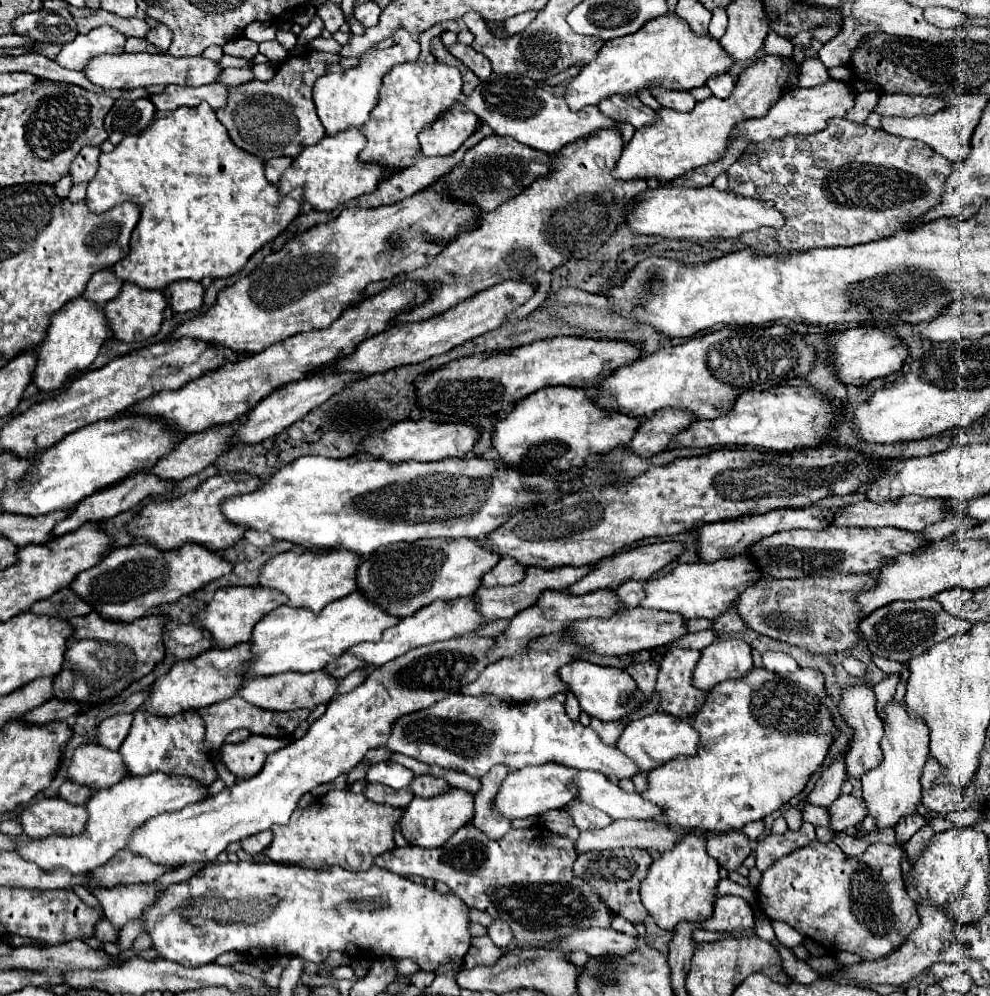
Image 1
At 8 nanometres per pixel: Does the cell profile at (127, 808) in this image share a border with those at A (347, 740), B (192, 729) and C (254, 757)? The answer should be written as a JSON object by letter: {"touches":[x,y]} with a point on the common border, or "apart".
{"A":{"touches":[159,814]},"B":{"touches":[168,775]},"C":"apart"}

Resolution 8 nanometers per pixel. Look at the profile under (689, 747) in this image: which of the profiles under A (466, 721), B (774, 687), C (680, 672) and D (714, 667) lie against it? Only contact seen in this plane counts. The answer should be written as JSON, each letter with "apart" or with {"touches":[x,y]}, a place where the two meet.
{"A":{"touches":[628,759]},"B":{"touches":[681,755]},"C":{"touches":[675,716]},"D":"apart"}

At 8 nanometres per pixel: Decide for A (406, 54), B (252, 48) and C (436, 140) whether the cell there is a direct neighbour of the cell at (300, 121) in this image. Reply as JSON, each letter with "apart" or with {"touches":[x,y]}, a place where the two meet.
{"A":{"touches":[315,106]},"B":"apart","C":"apart"}

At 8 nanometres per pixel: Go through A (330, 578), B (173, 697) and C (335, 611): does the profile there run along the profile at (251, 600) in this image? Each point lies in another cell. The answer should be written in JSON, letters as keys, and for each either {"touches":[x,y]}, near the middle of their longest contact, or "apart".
{"A":{"touches":[274,590]},"B":{"touches":[232,647]},"C":{"touches":[262,617]}}

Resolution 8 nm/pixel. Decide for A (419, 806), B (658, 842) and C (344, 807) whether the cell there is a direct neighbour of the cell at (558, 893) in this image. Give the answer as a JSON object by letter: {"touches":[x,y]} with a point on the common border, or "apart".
{"A":{"touches":[441,844]},"B":{"touches":[574,849]},"C":{"touches":[382,853]}}

